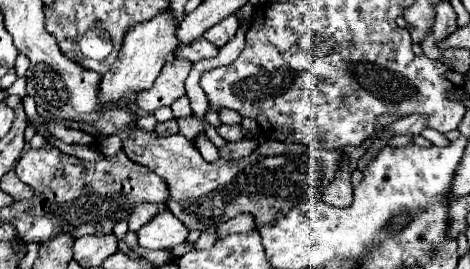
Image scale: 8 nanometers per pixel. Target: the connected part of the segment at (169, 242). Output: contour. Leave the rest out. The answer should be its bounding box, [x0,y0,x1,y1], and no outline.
[136,210,188,250]

